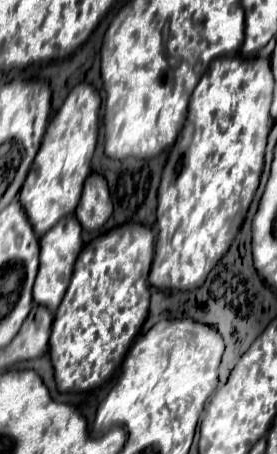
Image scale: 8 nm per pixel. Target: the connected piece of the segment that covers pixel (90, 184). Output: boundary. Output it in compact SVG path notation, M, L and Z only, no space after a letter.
M89 174L83 186L83 194L79 200L79 206L75 210L77 220L85 230L97 230L105 224L105 220L111 216L113 204L107 188L107 180L101 174Z

